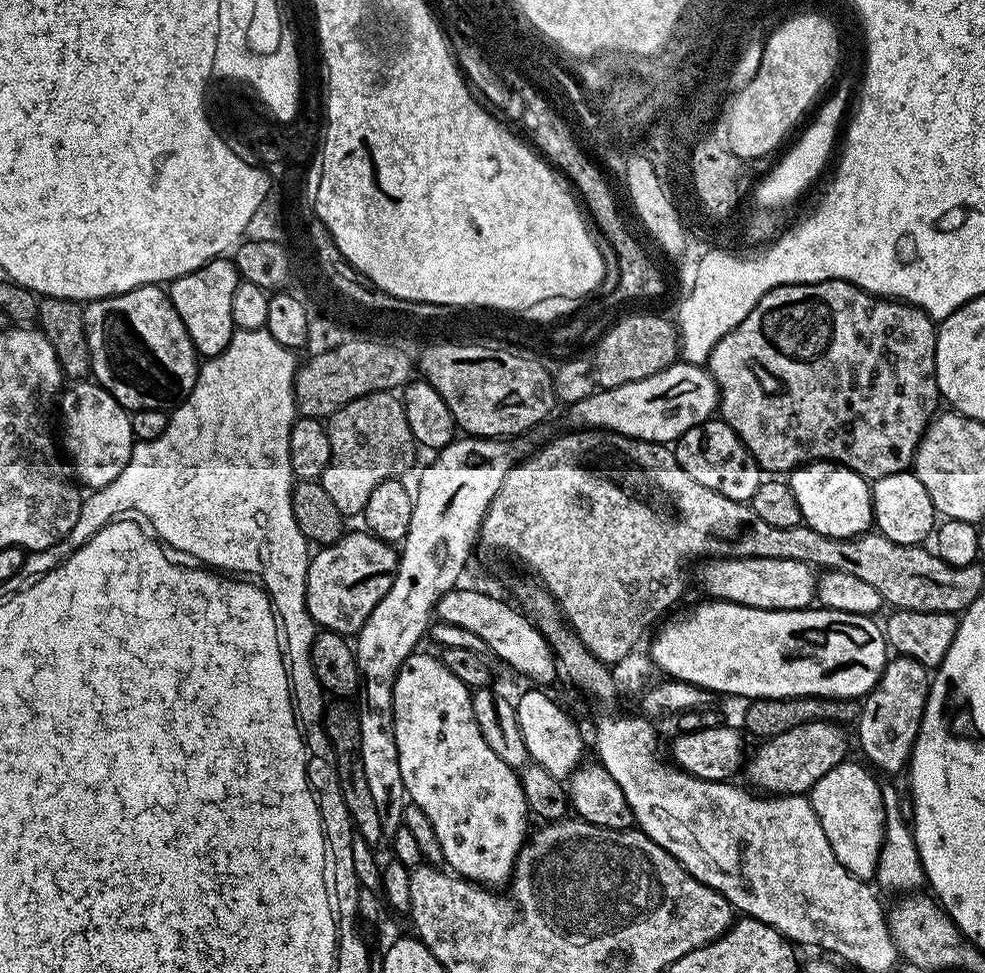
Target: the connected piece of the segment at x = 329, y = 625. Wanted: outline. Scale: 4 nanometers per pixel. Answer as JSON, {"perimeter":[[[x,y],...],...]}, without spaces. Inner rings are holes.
{"perimeter":[[[367,530],[359,531],[345,531],[338,542],[313,551],[306,578],[306,606],[310,618],[323,631],[349,638],[362,630],[374,606],[386,598],[396,577],[396,567],[400,565],[397,549],[389,541],[380,540]]]}

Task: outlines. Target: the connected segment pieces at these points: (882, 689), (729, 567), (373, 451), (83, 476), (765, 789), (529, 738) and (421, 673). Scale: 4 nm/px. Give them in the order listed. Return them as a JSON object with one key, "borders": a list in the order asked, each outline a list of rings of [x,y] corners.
{"borders":[[[[897,655],[885,664],[880,681],[863,697],[858,721],[860,748],[865,756],[863,759],[873,769],[881,768],[884,772],[900,773],[907,769],[912,758],[912,747],[920,732],[929,687],[929,669],[924,668],[914,658]]],[[[708,558],[699,565],[704,596],[762,610],[807,608],[816,600],[817,573],[811,564],[786,558]]],[[[391,391],[371,392],[342,406],[326,424],[330,438],[330,462],[320,475],[320,485],[330,494],[334,506],[346,518],[359,517],[364,511],[374,486],[383,480],[399,477],[412,464],[418,453],[416,439],[410,434],[404,405]]],[[[88,378],[69,383],[59,397],[58,408],[59,404],[60,420],[64,423],[62,448],[66,456],[68,451],[70,464],[72,459],[75,479],[81,485],[89,484],[92,490],[105,488],[122,474],[122,470],[126,470],[126,462],[132,457],[134,437],[128,409],[123,408],[102,385]]],[[[819,720],[818,722],[806,722],[802,726],[794,726],[794,730],[786,730],[786,734],[778,734],[774,738],[764,740],[761,748],[749,760],[747,757],[746,772],[748,768],[749,780],[747,783],[761,793],[774,796],[798,796],[811,793],[818,778],[830,774],[830,770],[834,770],[834,766],[843,764],[849,759],[848,736],[843,731],[847,732],[839,723]]],[[[532,686],[529,692],[515,697],[518,730],[522,732],[522,742],[526,742],[529,761],[540,764],[542,770],[554,774],[561,782],[567,781],[575,770],[581,766],[584,756],[584,740],[580,737],[580,728],[547,696],[547,691]]],[[[417,650],[406,658],[406,662],[402,662],[402,666],[396,675],[392,713],[394,714],[394,742],[398,746],[398,766],[402,766],[404,791],[407,799],[416,804],[422,810],[422,814],[426,814],[426,818],[430,818],[430,826],[434,826],[434,834],[438,838],[443,863],[448,863],[449,865],[445,865],[455,875],[470,880],[474,884],[481,886],[507,885],[512,879],[512,871],[516,869],[518,854],[522,850],[524,841],[530,835],[530,827],[528,828],[530,813],[526,798],[522,794],[517,769],[506,766],[506,762],[502,762],[502,758],[498,758],[498,754],[494,754],[494,750],[490,750],[486,738],[482,738],[482,730],[478,730],[478,722],[474,718],[474,706],[472,705],[472,692],[470,689],[458,678],[454,678],[454,674],[450,674],[450,670],[446,670],[446,666],[440,661],[439,655],[427,656],[424,650]]]]}

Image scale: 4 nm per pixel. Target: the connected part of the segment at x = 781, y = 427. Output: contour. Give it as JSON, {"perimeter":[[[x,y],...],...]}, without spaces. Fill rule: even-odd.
{"perimeter":[[[823,280],[817,284],[783,284],[766,293],[758,302],[758,306],[754,306],[754,310],[750,310],[750,314],[746,314],[746,318],[742,318],[742,322],[738,322],[738,326],[734,326],[718,341],[707,358],[706,367],[708,373],[714,378],[716,387],[720,390],[719,415],[731,426],[734,434],[738,434],[738,438],[750,450],[750,454],[765,473],[788,474],[793,468],[800,467],[801,464],[831,462],[846,466],[871,482],[878,478],[886,478],[890,474],[909,471],[913,467],[916,447],[924,437],[924,431],[937,415],[936,403],[941,403],[942,400],[936,385],[937,331],[937,325],[932,317],[927,316],[921,308],[915,308],[912,304],[906,304],[899,300],[873,296],[871,292],[865,292],[857,284],[850,284],[846,280]],[[762,342],[770,352],[784,356],[782,366],[786,370],[780,372],[780,378],[774,378],[776,388],[764,390],[764,392],[770,392],[772,396],[760,394],[758,384],[754,382],[754,378],[748,372],[746,362],[744,362],[752,352],[750,346],[762,346]]]}

